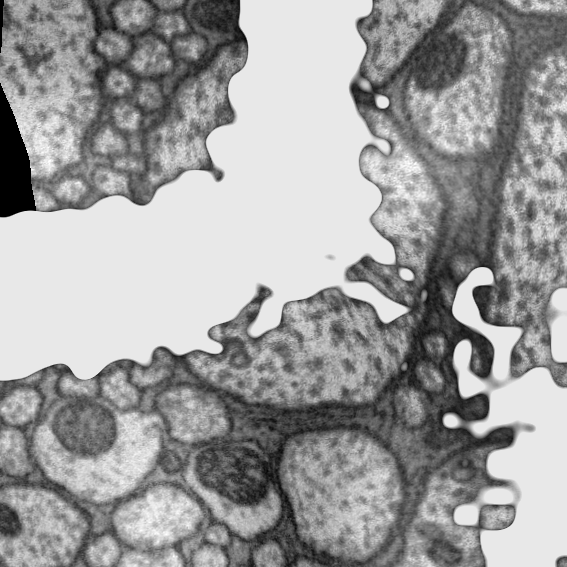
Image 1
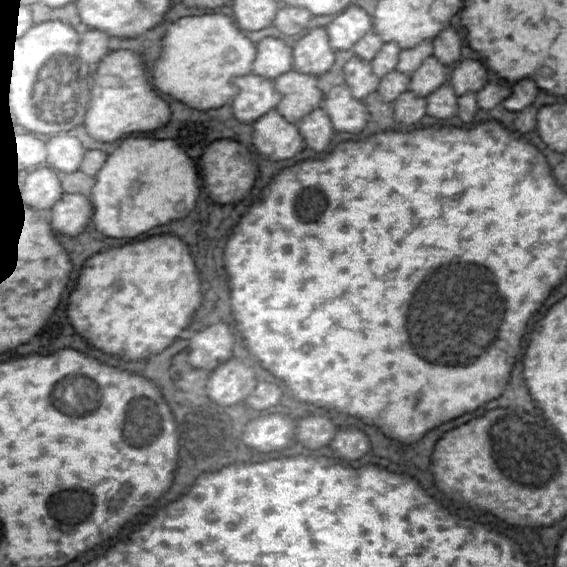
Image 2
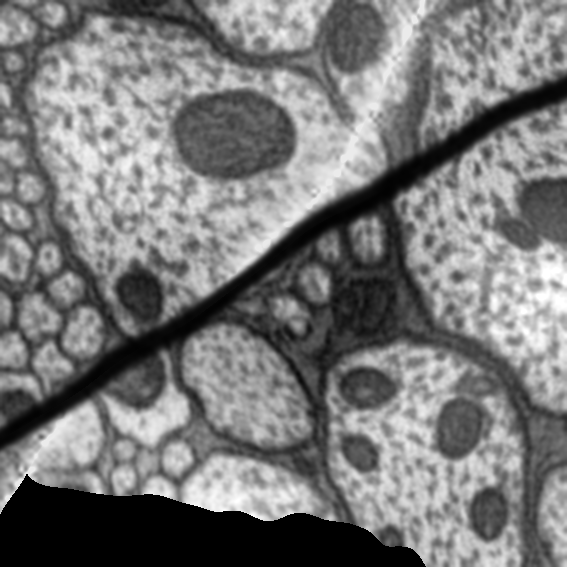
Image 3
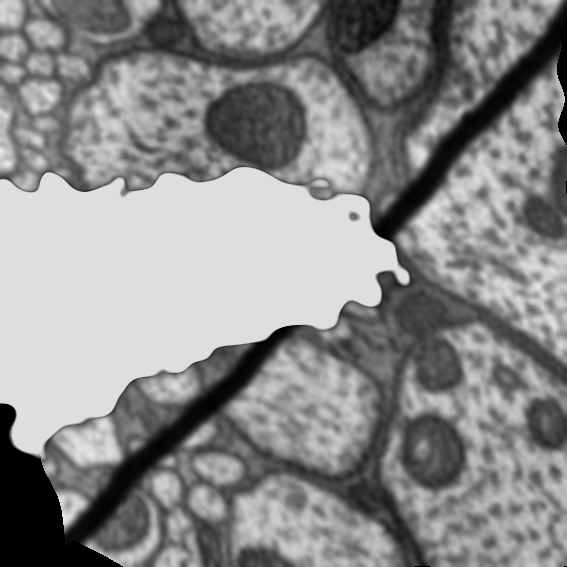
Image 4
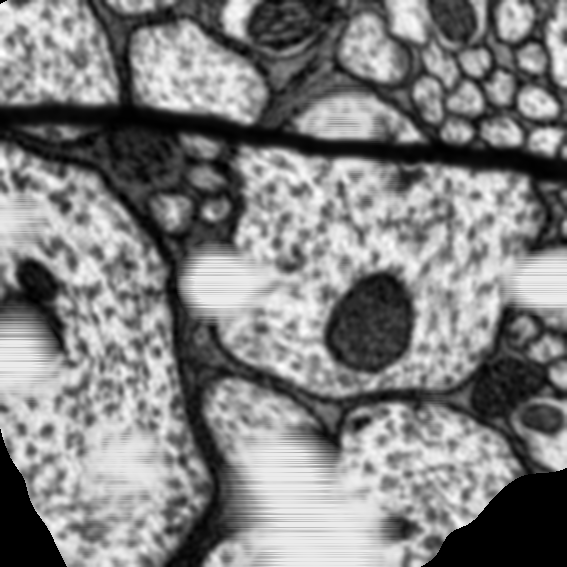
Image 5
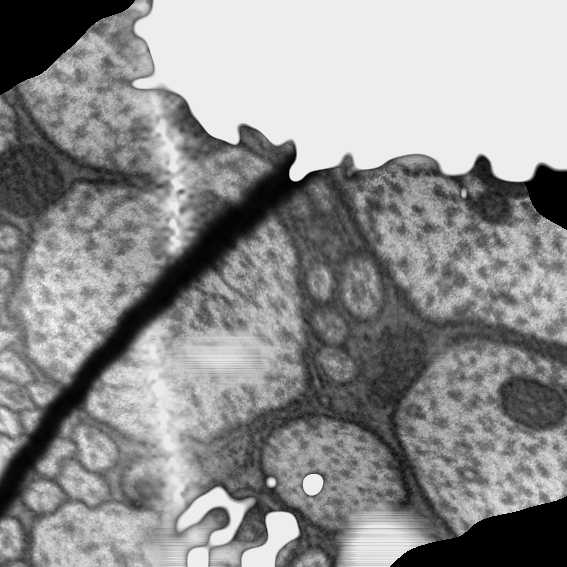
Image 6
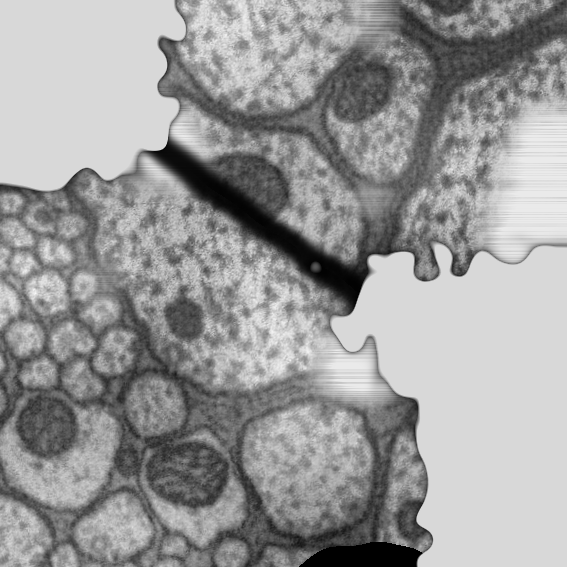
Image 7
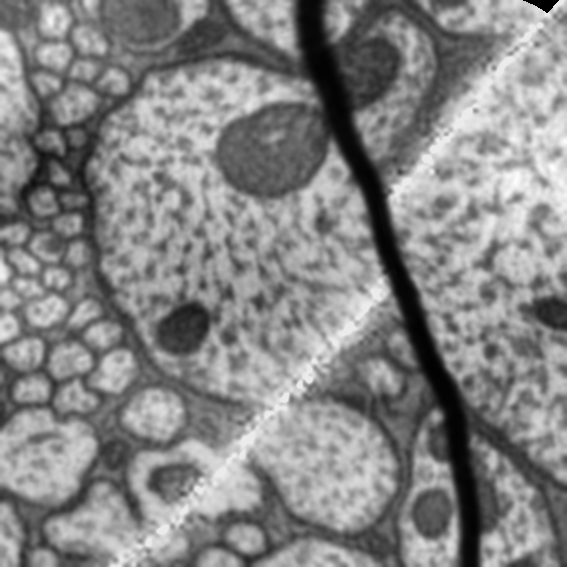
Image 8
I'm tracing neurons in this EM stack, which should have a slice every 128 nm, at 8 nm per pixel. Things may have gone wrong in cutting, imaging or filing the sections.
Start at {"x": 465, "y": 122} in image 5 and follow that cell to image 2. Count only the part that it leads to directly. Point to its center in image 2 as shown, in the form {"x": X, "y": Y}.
{"x": 316, "y": 130}

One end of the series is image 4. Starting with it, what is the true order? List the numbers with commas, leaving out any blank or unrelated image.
4, 2, 8, 3, 7, 1, 5, 6

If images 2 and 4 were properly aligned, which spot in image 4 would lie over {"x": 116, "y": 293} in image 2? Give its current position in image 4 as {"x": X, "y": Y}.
{"x": 295, "y": 428}

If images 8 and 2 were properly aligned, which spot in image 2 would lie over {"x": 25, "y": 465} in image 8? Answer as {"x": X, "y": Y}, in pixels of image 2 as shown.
{"x": 188, "y": 43}

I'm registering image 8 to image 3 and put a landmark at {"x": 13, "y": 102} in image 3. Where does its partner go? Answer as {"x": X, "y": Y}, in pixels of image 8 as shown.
{"x": 73, "y": 181}

